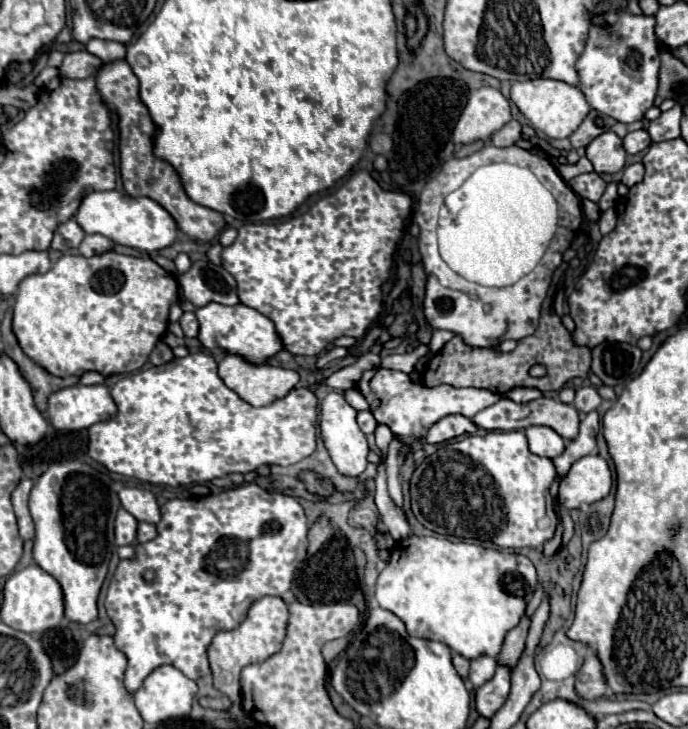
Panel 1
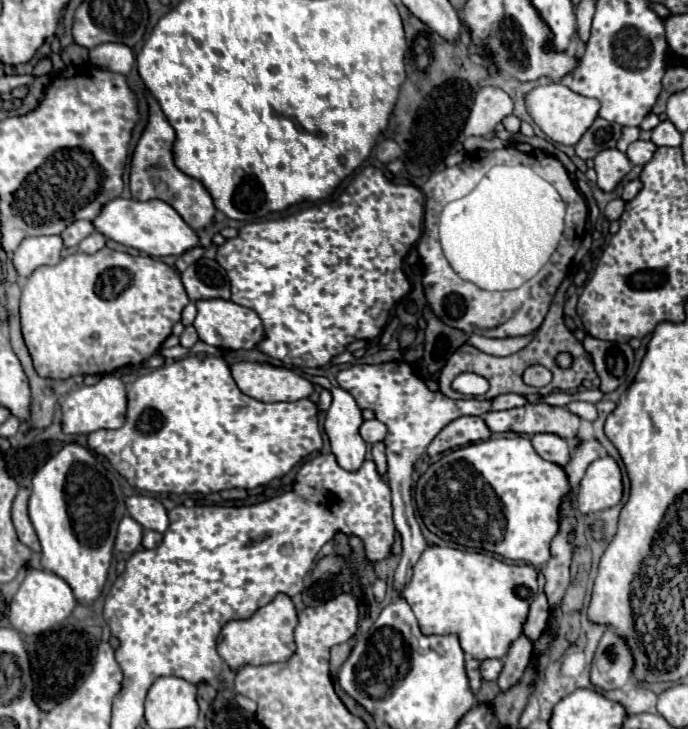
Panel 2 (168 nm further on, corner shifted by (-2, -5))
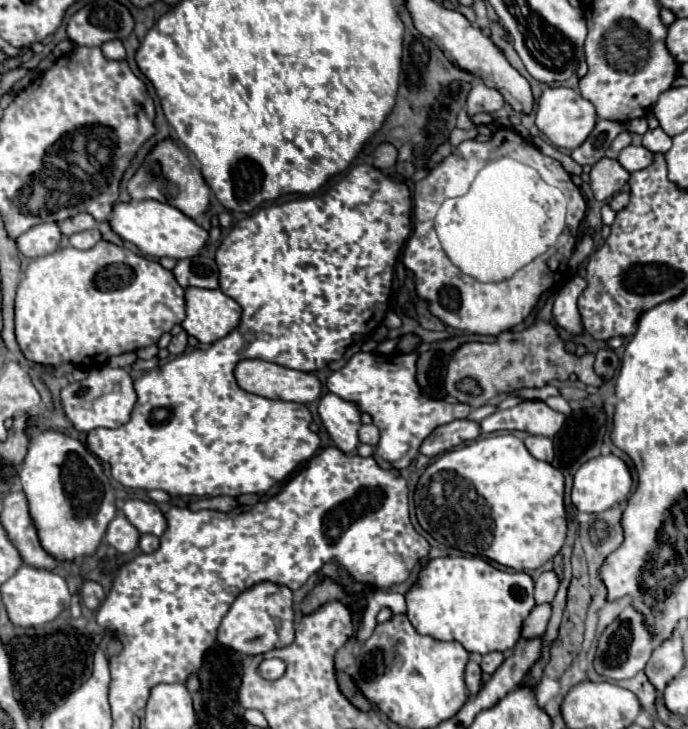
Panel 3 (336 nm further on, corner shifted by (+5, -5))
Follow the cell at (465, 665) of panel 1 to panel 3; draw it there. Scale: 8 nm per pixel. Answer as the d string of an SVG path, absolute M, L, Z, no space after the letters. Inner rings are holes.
M469 662L465 668L465 682L467 682L467 690L471 696L477 696L477 692L481 690L481 666L477 662Z

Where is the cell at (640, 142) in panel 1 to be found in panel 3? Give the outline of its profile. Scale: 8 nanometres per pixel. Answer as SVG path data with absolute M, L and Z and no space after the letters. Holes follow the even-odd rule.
M627 146L627 148L621 150L617 160L627 172L637 172L637 170L651 166L653 160L655 160L655 154L649 152L647 148L643 148L643 146Z

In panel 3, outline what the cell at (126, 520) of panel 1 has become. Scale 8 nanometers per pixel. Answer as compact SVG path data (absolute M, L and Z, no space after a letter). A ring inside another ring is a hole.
M119 512L119 514L111 520L111 524L109 524L107 534L105 534L105 540L107 540L107 544L111 544L119 554L129 554L131 550L137 548L139 536L141 536L139 530Z

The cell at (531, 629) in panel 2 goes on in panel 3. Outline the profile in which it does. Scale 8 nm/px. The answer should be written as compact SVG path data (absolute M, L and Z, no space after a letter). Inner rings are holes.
M553 570L549 572L543 572L539 576L539 580L535 582L535 600L537 604L545 604L545 602L551 602L555 598L555 592L559 588L559 578Z

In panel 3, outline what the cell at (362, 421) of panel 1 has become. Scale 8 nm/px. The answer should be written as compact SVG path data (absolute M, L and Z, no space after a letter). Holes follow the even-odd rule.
M363 424L359 428L359 442L369 444L369 446L377 446L379 442L379 430L375 424Z

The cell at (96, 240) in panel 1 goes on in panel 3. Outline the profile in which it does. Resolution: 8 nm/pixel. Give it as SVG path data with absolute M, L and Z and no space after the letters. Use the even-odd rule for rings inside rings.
M97 228L85 230L85 232L77 232L77 234L71 234L71 236L69 236L71 246L73 246L73 248L79 248L79 250L93 248L99 240L101 240L101 232L99 232Z

